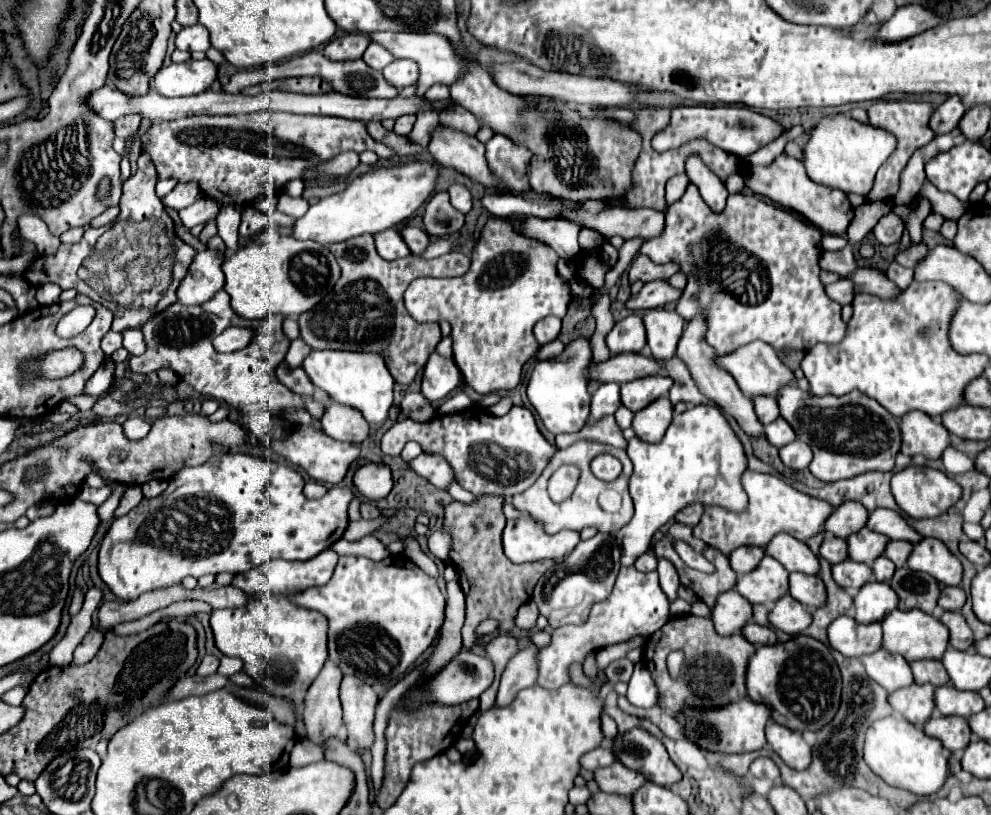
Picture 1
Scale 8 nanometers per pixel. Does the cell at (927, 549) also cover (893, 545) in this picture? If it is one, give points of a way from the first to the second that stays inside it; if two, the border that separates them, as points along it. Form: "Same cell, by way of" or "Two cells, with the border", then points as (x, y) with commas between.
Two cells, with the border (907, 567), (907, 561), (910, 557), (910, 554), (912, 553), (912, 550), (914, 549), (914, 544)

